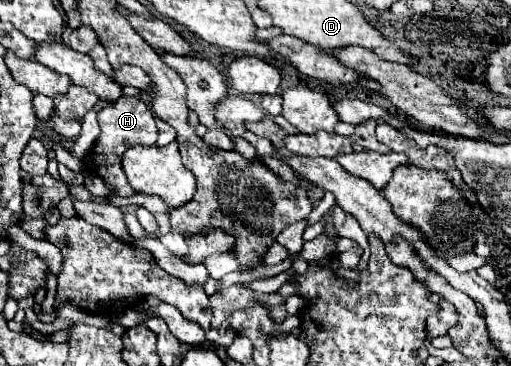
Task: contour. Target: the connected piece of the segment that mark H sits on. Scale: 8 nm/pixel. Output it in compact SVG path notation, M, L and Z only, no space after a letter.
M120 97L118 101L102 107L98 111L98 123L100 123L100 135L94 141L90 153L86 155L86 171L92 171L98 175L106 185L112 187L112 195L118 197L130 197L136 195L134 189L130 189L130 183L126 181L126 175L122 173L122 153L134 145L154 145L158 131L156 131L156 117L150 113L150 107L136 99L136 97Z

